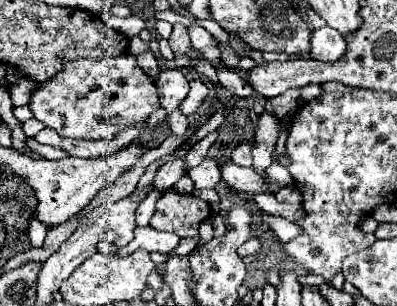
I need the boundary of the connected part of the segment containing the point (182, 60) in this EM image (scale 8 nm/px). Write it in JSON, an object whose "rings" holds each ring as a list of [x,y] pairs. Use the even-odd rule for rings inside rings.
{"rings":[[[173,25],[173,33],[169,37],[169,45],[173,49],[173,55],[175,55],[175,61],[177,61],[177,67],[179,69],[185,69],[185,67],[191,67],[189,59],[193,59],[193,47],[191,47],[191,41],[189,41],[189,35],[185,31],[183,25]]]}

